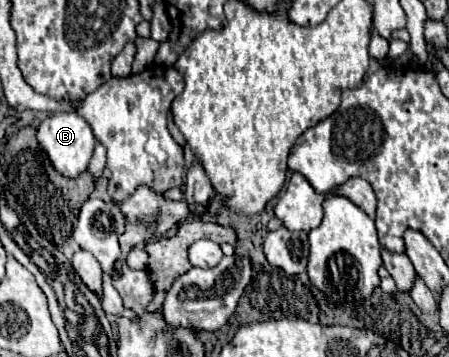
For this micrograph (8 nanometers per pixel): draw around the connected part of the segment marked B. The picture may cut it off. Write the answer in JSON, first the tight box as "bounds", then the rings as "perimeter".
{"bounds":[37,112,95,178],"perimeter":[[[57,112],[47,116],[37,128],[37,140],[39,146],[47,152],[55,170],[59,170],[63,176],[77,178],[81,172],[87,170],[95,146],[95,136],[91,132],[91,126],[77,112]]]}

